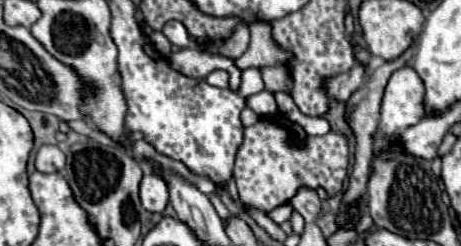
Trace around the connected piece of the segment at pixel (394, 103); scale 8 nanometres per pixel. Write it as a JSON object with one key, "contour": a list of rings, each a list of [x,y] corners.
{"contour":[[[412,66],[396,70],[384,92],[378,130],[388,136],[398,134],[416,124],[424,114],[424,84],[420,76]]]}

